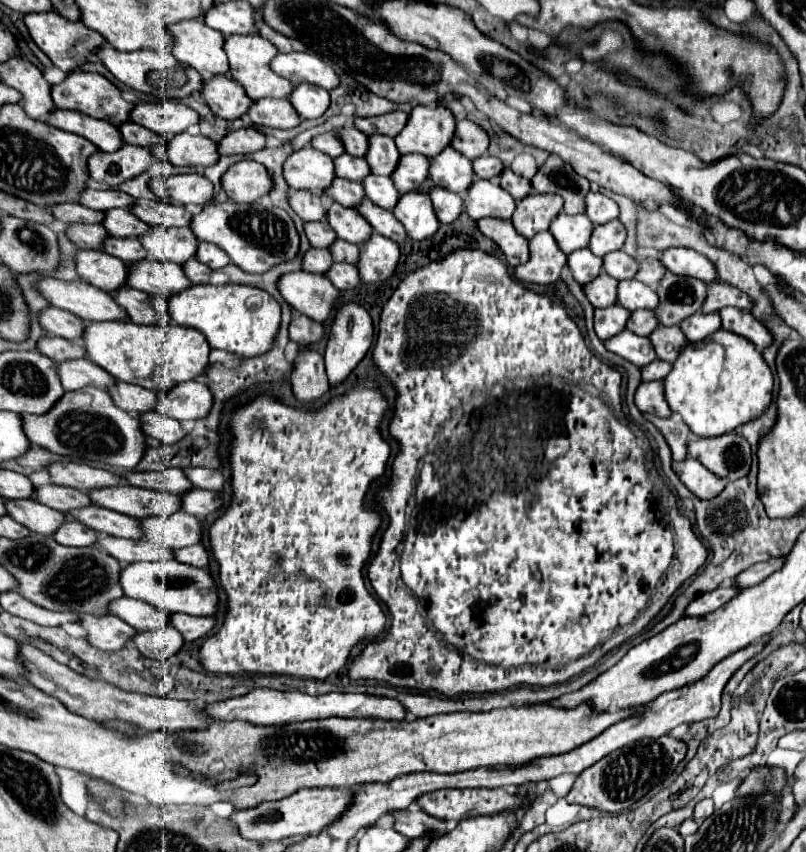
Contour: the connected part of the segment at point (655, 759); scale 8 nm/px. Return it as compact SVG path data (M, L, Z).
M664 735L658 739L648 739L648 741L636 741L634 745L622 747L620 751L614 751L600 759L596 765L580 773L574 781L572 791L568 793L568 803L578 803L584 807L598 807L602 811L622 811L630 809L636 801L640 801L650 789L656 787L656 777L658 785L674 773L678 763L686 757L686 743Z

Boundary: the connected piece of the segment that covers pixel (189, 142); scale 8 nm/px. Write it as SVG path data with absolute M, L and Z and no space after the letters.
M190 133L176 135L152 151L158 159L164 159L164 155L168 155L170 163L176 167L212 167L220 159L218 145L212 139Z

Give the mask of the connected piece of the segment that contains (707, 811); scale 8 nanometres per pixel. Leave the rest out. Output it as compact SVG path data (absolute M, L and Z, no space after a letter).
M702 799L696 809L694 809L694 821L702 821L714 813L714 801L712 799Z

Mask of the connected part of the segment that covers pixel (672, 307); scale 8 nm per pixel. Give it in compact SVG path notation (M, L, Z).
M666 273L658 283L660 305L654 309L662 325L680 325L686 317L700 311L706 299L706 285L692 277L680 277Z

